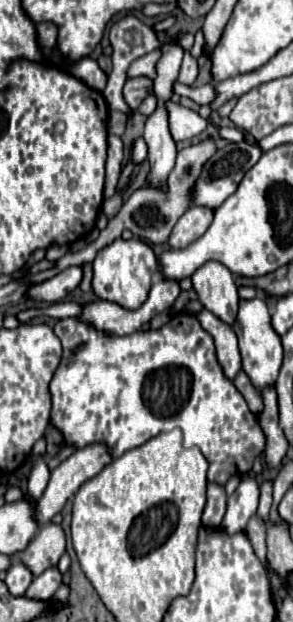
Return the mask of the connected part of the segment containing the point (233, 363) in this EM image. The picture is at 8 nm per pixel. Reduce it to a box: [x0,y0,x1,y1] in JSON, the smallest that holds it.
[197,309,243,379]

